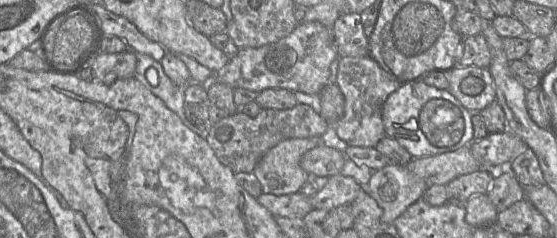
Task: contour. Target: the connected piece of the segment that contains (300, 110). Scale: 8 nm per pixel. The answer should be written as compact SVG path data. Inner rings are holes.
M297 103L291 109L261 109L255 117L236 111L212 124L205 138L217 159L233 173L251 173L264 154L291 138L321 137L329 124L312 107Z

